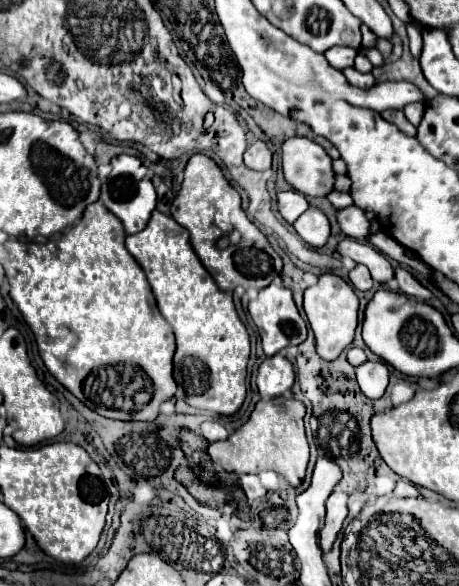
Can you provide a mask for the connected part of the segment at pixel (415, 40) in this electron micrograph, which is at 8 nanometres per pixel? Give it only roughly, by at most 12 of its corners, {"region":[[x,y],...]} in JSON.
{"region":[[412,23],[406,29],[410,51],[419,58],[423,47],[421,31]]}

